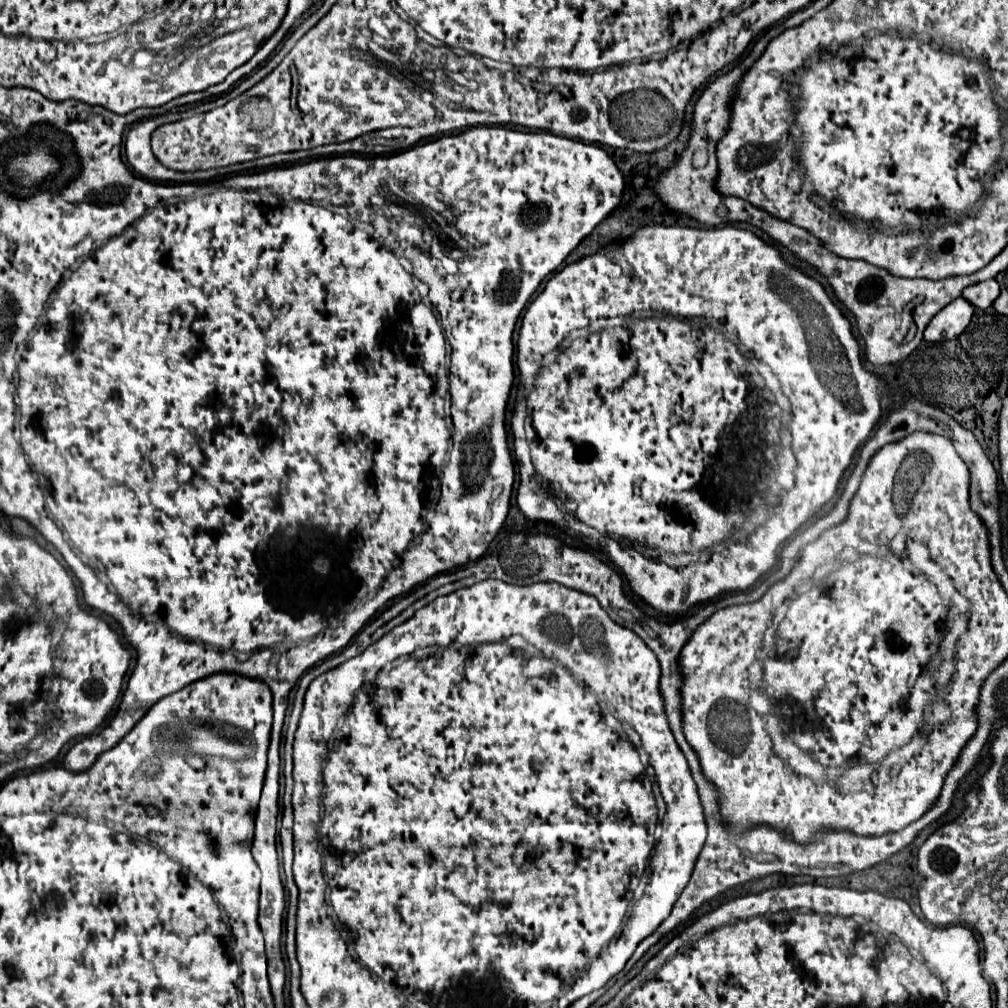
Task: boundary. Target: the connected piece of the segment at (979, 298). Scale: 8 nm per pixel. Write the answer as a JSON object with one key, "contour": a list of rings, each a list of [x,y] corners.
{"contour":[[[997,280],[977,282],[977,284],[971,284],[971,286],[967,286],[963,290],[963,298],[969,300],[979,310],[989,308],[995,302],[997,296],[999,296],[999,284],[997,284]]]}

